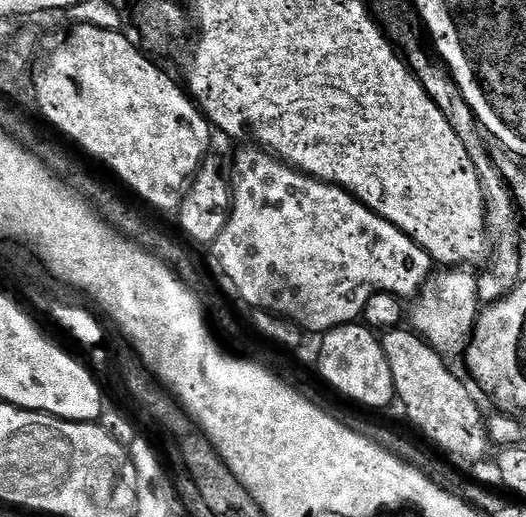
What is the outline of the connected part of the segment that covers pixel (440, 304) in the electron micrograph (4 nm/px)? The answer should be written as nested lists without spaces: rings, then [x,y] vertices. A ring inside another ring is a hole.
[[[445,269],[442,271],[445,272],[441,276],[438,274],[425,285],[420,297],[412,304],[411,311],[418,314],[421,331],[425,331],[422,339],[428,341],[443,357],[460,356],[473,333],[473,326],[477,323],[479,308],[483,303],[481,288],[479,280],[477,281],[476,277],[469,272],[472,270]]]

